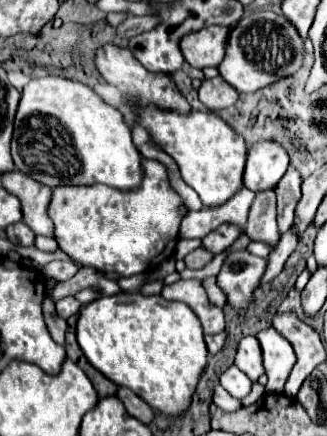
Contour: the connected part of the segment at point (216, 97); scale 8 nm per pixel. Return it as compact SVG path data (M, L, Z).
M222 77L202 79L198 95L200 95L200 101L212 111L230 107L238 99L238 91L232 85L226 85L226 81L222 81Z

